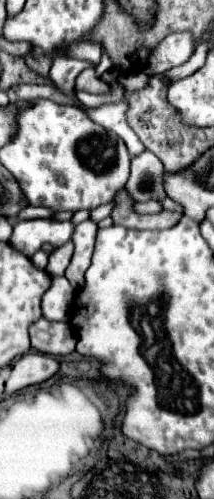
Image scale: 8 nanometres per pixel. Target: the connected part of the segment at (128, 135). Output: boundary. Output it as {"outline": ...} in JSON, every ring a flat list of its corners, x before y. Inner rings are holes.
{"outline":[[127,94,115,102,115,104,103,104,103,106,97,106,97,108,85,108,87,116,97,122,99,126,115,132,117,136,123,138,123,142,127,144,129,148,129,154,135,156,135,154,141,154,143,152,143,144,141,140,137,138,137,134,131,130,131,126,127,124]]}

